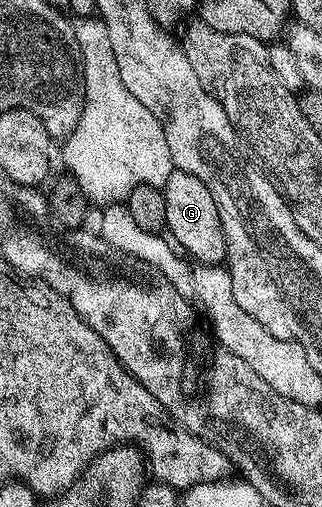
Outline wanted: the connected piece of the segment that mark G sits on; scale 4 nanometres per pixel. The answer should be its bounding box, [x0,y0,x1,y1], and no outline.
[161,170,227,265]

